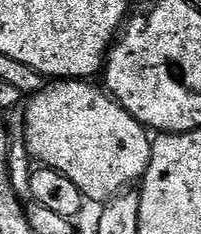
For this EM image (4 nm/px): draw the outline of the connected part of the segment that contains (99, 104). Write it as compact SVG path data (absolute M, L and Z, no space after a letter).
M61 78L46 84L49 85L39 89L25 108L26 150L38 160L38 165L53 169L62 181L70 180L86 201L108 201L133 175L133 179L138 175L143 159L148 157L150 137L145 137L142 125L100 87L92 88L81 78Z

